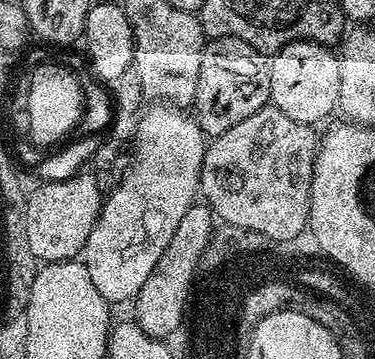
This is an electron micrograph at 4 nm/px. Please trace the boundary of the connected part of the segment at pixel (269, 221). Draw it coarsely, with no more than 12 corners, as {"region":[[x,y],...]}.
{"region":[[271,103],[206,146],[205,204],[282,243],[320,144]]}

